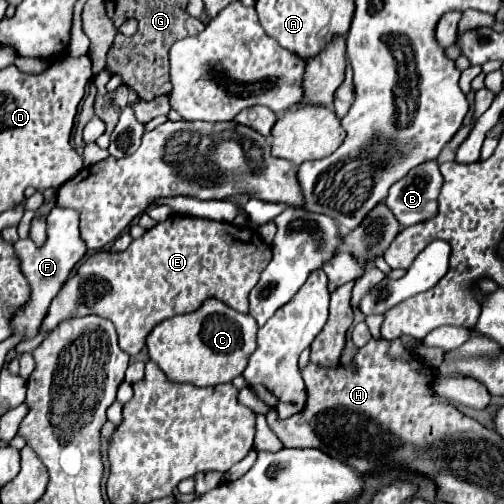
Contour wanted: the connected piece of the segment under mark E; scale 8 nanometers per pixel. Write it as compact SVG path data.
M172 215L162 223L156 223L148 229L140 239L134 239L126 251L96 251L92 253L72 275L56 299L52 301L48 315L42 323L42 333L52 331L60 321L70 317L84 317L84 315L100 315L110 319L116 325L120 337L120 349L128 355L136 355L146 341L146 335L152 327L168 317L178 313L188 313L198 309L198 305L206 297L216 297L224 301L228 307L248 313L248 293L258 283L260 273L272 259L272 247L260 239L254 227L242 229L232 223L214 221L208 217L192 217L192 215Z

